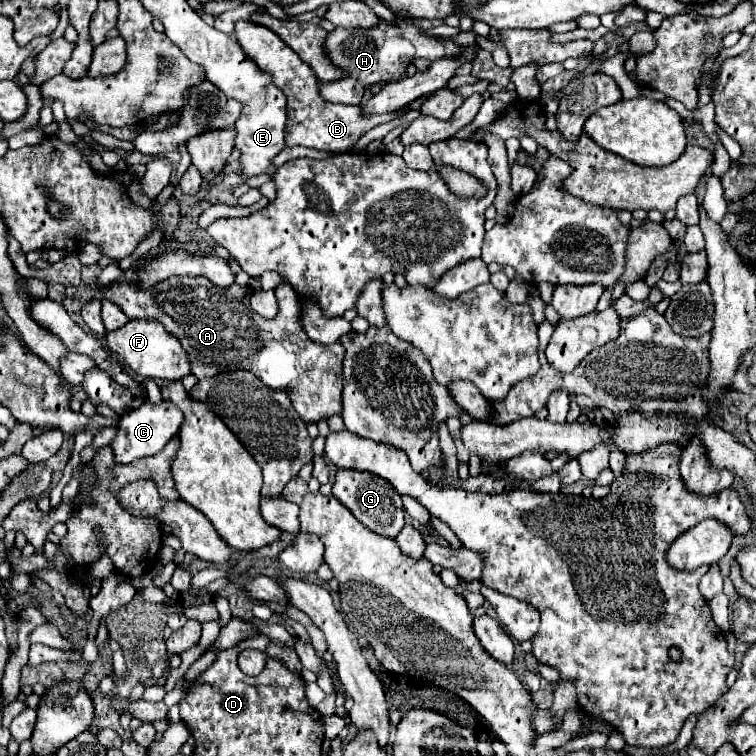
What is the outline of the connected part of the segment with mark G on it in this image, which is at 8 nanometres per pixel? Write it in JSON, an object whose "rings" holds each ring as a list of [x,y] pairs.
{"rings":[[[337,470],[335,474],[335,482],[333,482],[333,496],[351,510],[351,514],[365,524],[369,530],[395,538],[405,520],[403,520],[403,504],[401,504],[401,496],[395,492],[395,488],[387,482],[381,480],[379,476],[371,474],[371,472],[361,472],[361,470]]]}

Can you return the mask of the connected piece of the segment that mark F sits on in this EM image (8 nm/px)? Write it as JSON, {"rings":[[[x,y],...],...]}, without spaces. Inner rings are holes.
{"rings":[[[129,320],[125,326],[107,332],[105,336],[107,348],[123,360],[135,374],[151,380],[167,380],[175,382],[189,374],[189,358],[181,348],[179,340],[165,332],[165,328],[155,320]]]}

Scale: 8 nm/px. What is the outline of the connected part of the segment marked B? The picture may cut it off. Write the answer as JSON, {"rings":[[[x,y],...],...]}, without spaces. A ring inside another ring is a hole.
{"rings":[[[237,20],[235,22],[235,36],[243,52],[249,60],[257,64],[261,72],[267,72],[273,76],[275,86],[287,96],[287,124],[285,124],[285,146],[307,146],[317,150],[329,150],[329,152],[349,152],[351,146],[373,126],[391,122],[399,118],[405,110],[421,110],[427,96],[421,96],[419,100],[413,100],[409,106],[403,106],[391,114],[383,116],[361,116],[359,106],[347,106],[347,104],[333,104],[325,102],[319,96],[317,76],[287,48],[287,44],[269,28],[253,22],[253,20]]]}

